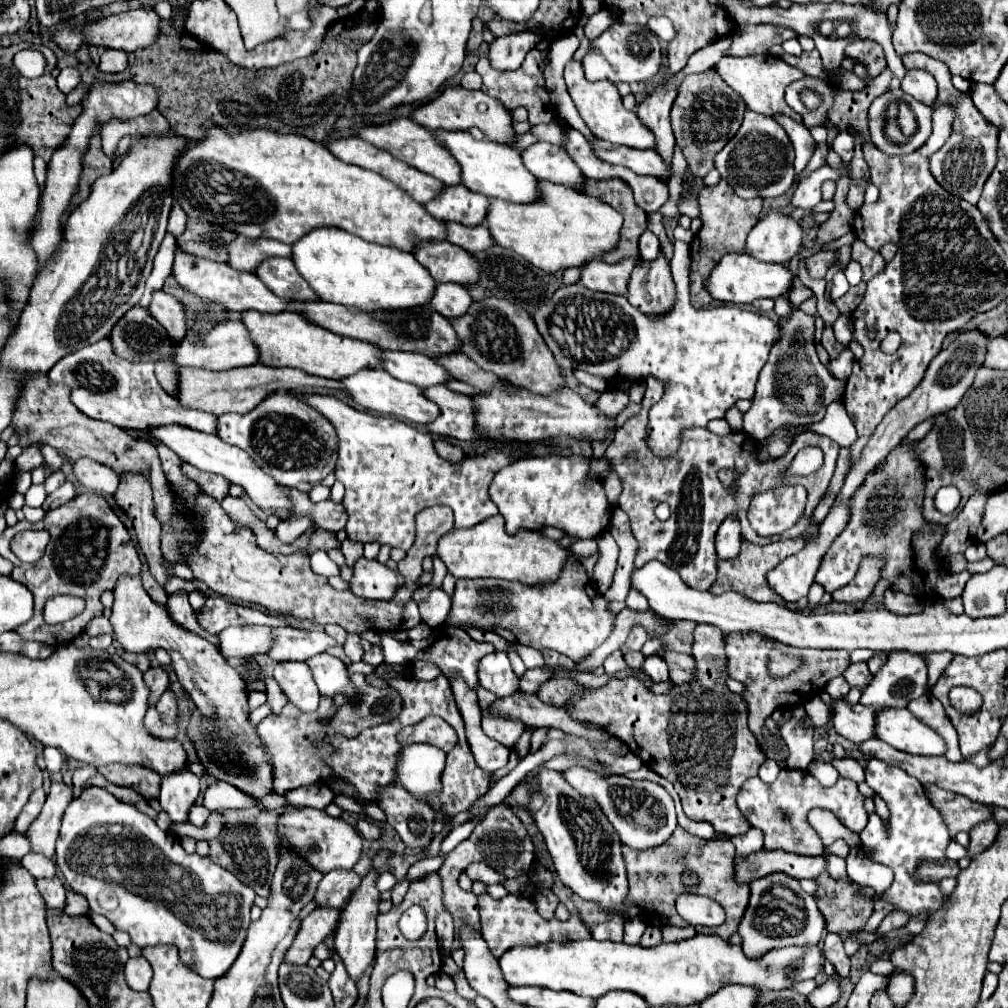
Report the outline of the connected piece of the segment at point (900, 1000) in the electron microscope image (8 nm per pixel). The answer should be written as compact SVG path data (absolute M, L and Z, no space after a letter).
M898 973L890 979L890 999L896 1007L904 1007L904 1003L912 997L912 977L908 973Z

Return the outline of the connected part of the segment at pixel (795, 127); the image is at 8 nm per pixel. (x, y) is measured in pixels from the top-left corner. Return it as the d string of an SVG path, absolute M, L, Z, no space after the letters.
M776 115L774 117L776 123L788 133L792 145L794 145L794 151L796 151L796 159L794 159L794 169L796 169L796 175L800 175L800 171L808 165L808 161L812 159L814 155L814 149L816 149L816 143L812 141L812 135L810 131L802 125L802 123L796 123L794 119L786 117L786 115Z

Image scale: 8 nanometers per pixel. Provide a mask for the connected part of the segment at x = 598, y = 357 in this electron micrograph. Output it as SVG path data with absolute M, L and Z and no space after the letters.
M674 241L672 255L672 275L676 283L676 301L670 313L662 313L660 317L648 317L640 313L636 307L628 303L622 295L596 293L584 289L584 285L566 285L560 287L552 299L534 313L534 323L544 337L548 349L554 353L560 369L582 369L590 375L604 377L608 381L616 381L618 375L622 381L638 381L656 377L664 383L662 399L650 409L648 417L648 447L658 457L672 457L676 449L680 449L682 433L688 427L706 427L708 421L724 417L724 413L738 399L752 399L754 385L760 369L768 361L770 347L778 339L778 325L768 317L744 311L738 307L708 307L694 309L688 297L688 271L690 271L690 245L684 241Z

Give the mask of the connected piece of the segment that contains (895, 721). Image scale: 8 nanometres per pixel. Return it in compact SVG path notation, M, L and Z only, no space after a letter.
M882 709L876 713L876 737L898 751L912 755L944 755L944 739L916 719L908 709Z

